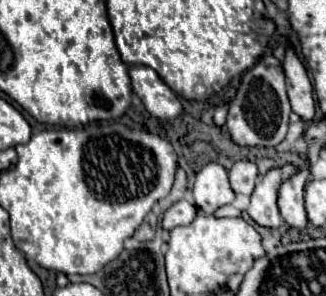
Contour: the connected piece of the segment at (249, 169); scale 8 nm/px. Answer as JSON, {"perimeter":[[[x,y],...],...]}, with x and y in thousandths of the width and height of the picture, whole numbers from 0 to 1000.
{"perimeter":[[[770,544],[715,551],[715,564],[702,571],[702,611],[709,611],[709,639],[721,652],[770,659],[782,639],[782,618],[788,618],[788,557]]]}

